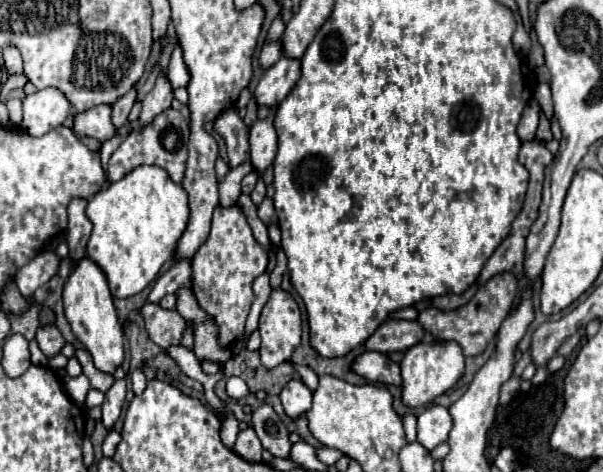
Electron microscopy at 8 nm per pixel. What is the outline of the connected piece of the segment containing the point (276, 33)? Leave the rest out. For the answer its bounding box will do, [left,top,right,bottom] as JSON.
[268,17,286,41]

